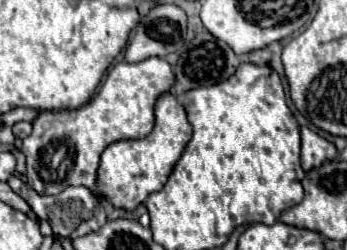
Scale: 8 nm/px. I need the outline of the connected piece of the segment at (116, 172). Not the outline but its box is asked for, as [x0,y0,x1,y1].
[92,95,192,211]

